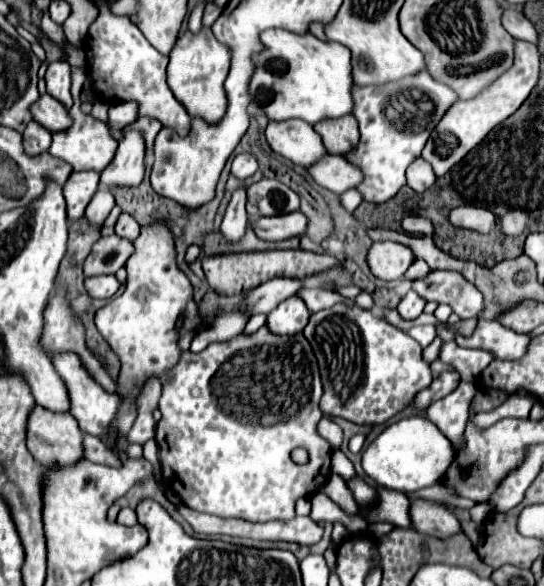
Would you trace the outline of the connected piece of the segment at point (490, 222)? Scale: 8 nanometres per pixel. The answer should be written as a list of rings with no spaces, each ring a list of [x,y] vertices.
[[[461,206],[451,210],[449,220],[453,226],[473,228],[477,232],[489,232],[495,228],[495,216],[489,210],[475,208],[475,206]]]

